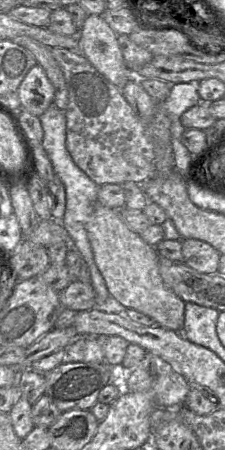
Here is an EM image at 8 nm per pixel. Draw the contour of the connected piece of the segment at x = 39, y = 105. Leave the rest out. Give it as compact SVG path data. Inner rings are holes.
M35 64L20 83L18 97L20 109L37 117L53 104L54 88L39 64Z

